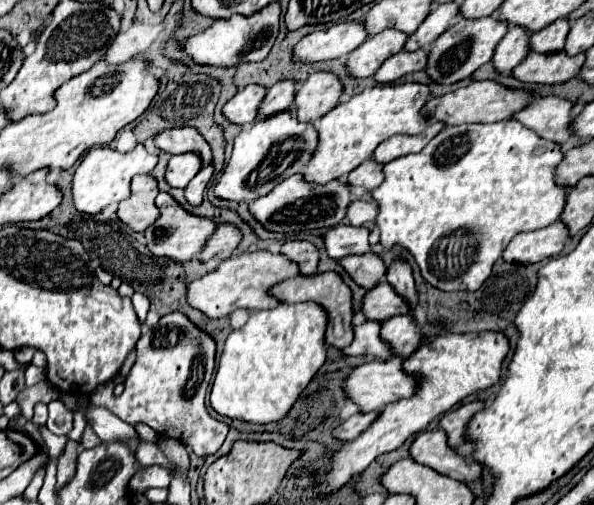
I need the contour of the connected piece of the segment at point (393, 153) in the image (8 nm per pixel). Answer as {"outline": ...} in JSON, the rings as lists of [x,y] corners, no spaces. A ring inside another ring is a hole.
{"outline":[[[431,121],[427,129],[419,135],[393,135],[375,149],[373,157],[379,159],[379,163],[389,163],[391,159],[397,159],[401,155],[419,153],[443,127],[445,127],[443,121]]]}

